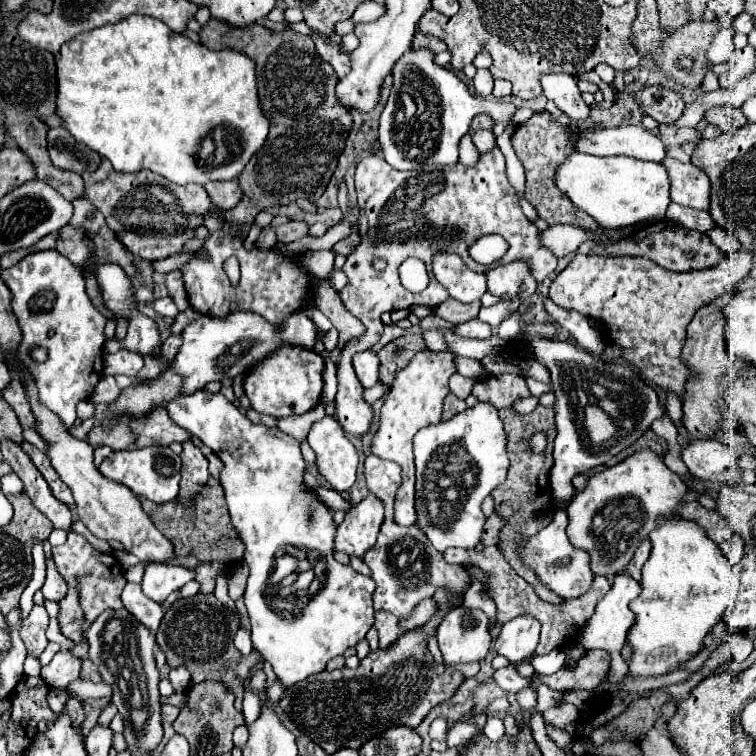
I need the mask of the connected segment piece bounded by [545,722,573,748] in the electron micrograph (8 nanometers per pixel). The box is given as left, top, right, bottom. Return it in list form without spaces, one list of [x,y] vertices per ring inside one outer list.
[[[545,722],[545,727],[548,736],[557,744],[559,748],[563,748],[568,745],[573,736],[566,732],[564,729],[556,728],[555,726]]]

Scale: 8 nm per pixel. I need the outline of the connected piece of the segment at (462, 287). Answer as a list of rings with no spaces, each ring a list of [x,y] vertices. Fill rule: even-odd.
[[[436,254],[434,276],[460,302],[474,302],[486,292],[486,274],[472,272],[456,254]]]

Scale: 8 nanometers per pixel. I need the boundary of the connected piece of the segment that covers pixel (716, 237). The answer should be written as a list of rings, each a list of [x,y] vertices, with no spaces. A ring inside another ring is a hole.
[[[712,226],[708,230],[708,238],[722,252],[736,252],[736,250],[740,250],[740,242],[736,240],[736,236],[730,234],[730,232],[724,232],[724,228],[720,228],[720,226]]]

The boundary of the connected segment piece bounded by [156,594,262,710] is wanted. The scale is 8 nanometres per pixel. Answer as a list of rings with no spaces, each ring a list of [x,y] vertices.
[[[196,594],[192,598],[176,600],[170,610],[166,610],[156,632],[156,642],[168,658],[168,666],[186,666],[192,674],[192,682],[218,680],[228,684],[236,696],[236,710],[242,710],[244,682],[248,672],[262,660],[262,656],[256,650],[250,652],[250,656],[240,656],[238,648],[234,646],[234,626],[240,626],[238,614],[234,610],[226,608],[214,594]]]

